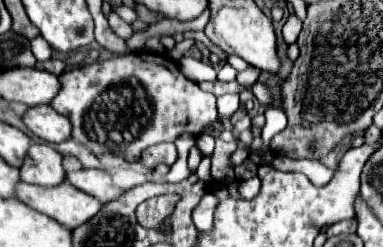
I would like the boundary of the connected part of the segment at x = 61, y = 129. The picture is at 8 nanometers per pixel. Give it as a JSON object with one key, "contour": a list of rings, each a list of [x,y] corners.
{"contour":[[[51,106],[29,108],[23,114],[23,122],[27,124],[27,128],[35,136],[39,136],[45,142],[61,144],[61,142],[67,142],[71,138],[71,128],[73,126],[71,126],[69,118],[65,118],[63,114],[59,114]]]}

